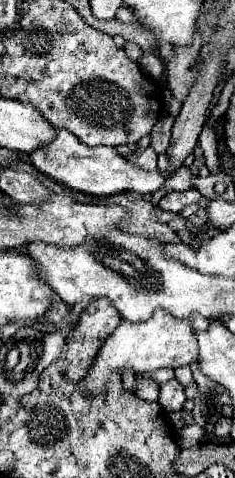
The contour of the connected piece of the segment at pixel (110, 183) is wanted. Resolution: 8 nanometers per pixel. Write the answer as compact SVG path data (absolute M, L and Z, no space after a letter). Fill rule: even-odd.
M56 130L56 136L52 138L52 142L48 142L48 146L30 152L30 160L32 160L32 164L36 164L36 168L42 174L52 176L54 180L66 184L72 190L94 194L94 196L110 196L110 194L118 194L118 192L126 192L126 190L136 190L140 194L148 194L148 192L156 192L166 182L166 178L158 170L146 172L146 170L130 164L116 152L116 148L84 146L68 130Z

